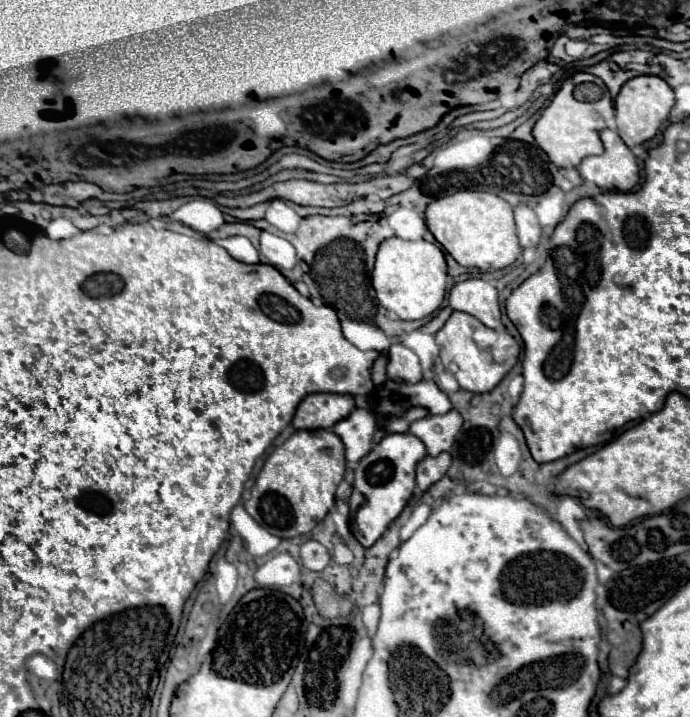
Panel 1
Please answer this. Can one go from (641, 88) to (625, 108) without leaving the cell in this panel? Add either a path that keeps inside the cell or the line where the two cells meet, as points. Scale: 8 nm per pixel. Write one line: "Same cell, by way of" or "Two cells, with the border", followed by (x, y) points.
Same cell, by way of (628, 99)

